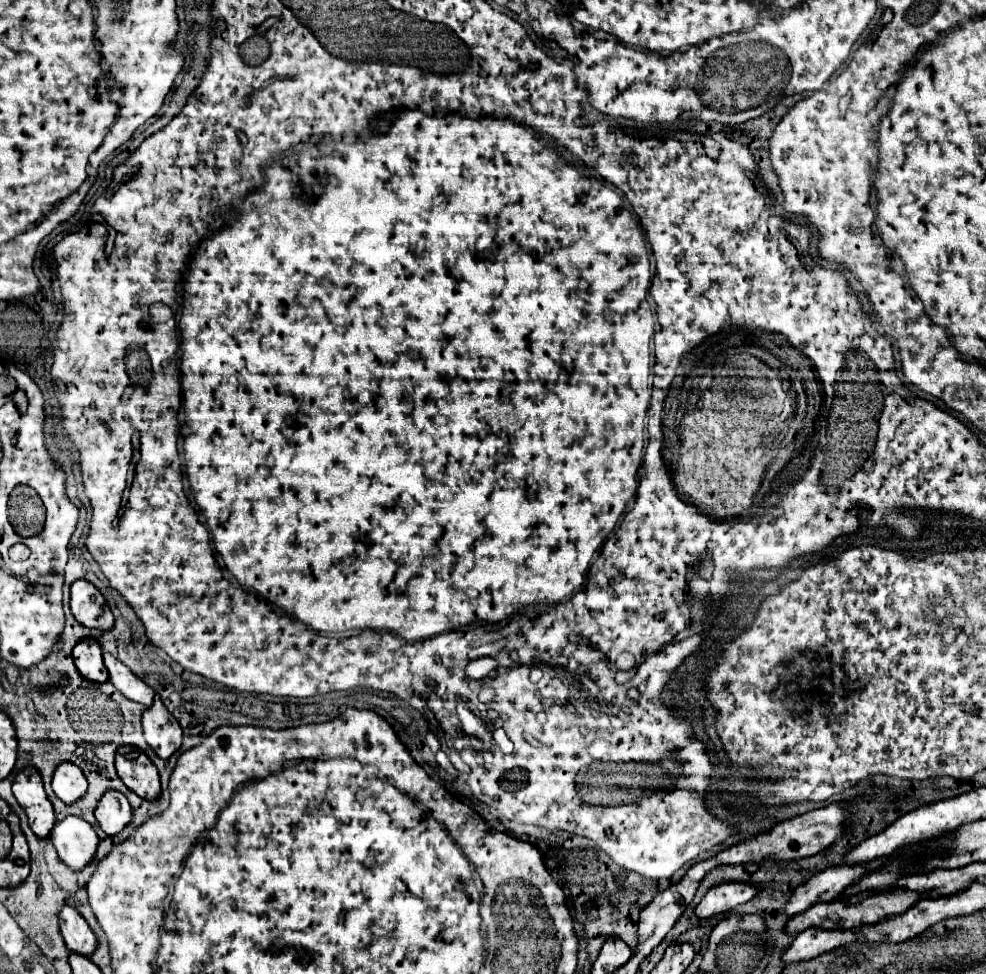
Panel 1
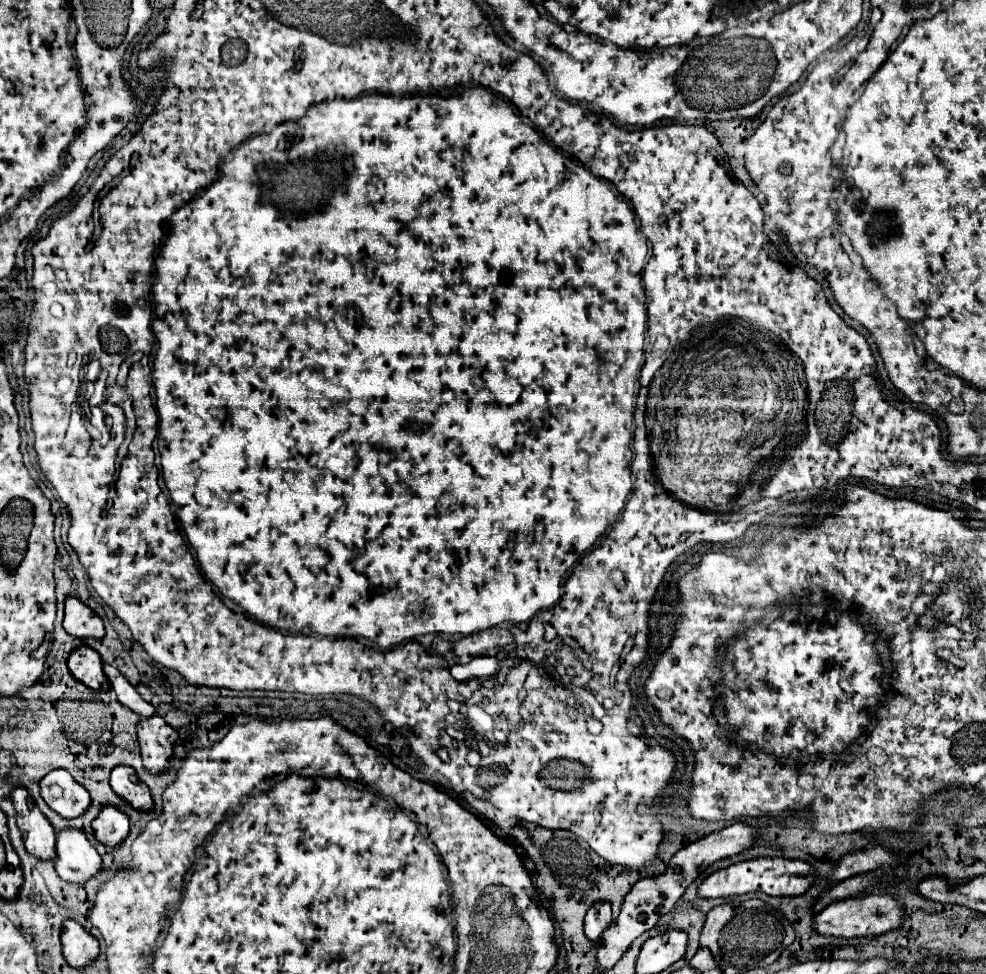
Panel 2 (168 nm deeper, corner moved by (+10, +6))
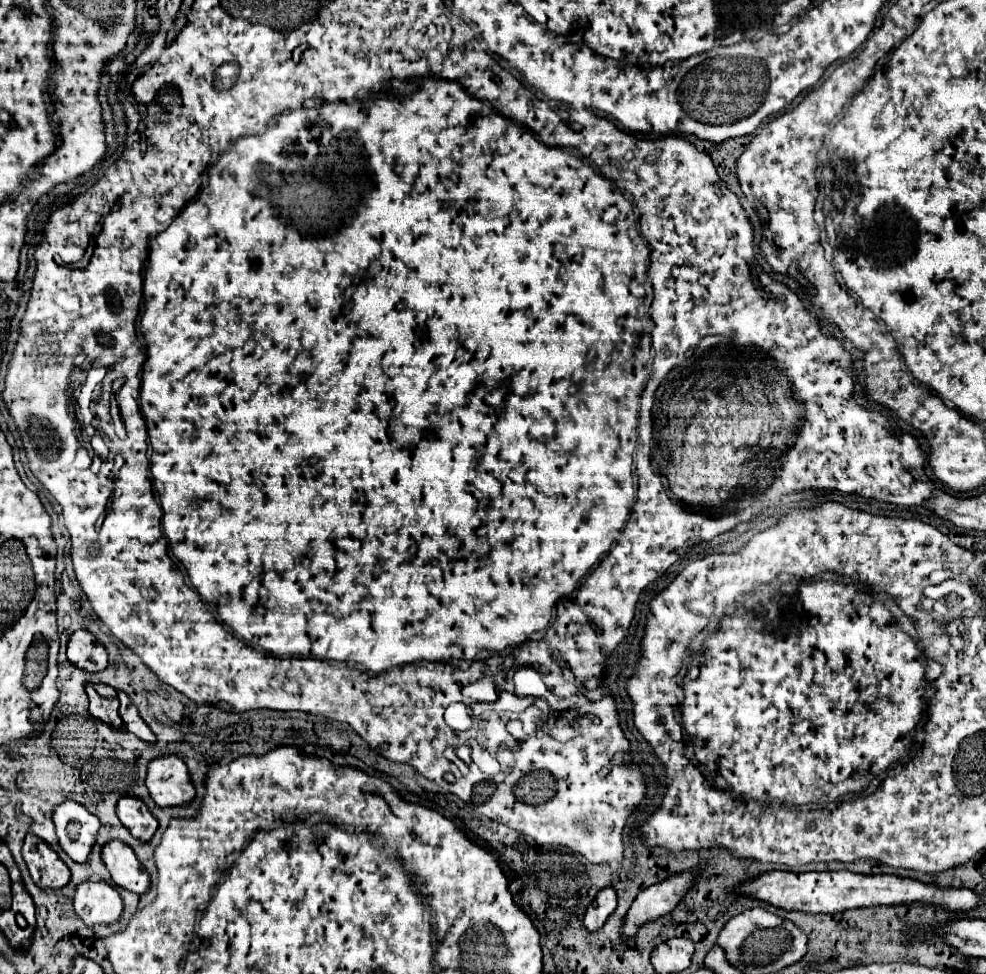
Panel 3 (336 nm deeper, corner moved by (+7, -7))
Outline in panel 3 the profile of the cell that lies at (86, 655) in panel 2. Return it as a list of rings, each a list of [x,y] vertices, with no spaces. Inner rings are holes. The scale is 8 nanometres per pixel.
[[[87,685],[87,695],[89,695],[89,713],[105,721],[107,725],[113,725],[115,729],[121,729],[123,721],[117,713],[119,709],[119,699],[117,691],[109,685]]]

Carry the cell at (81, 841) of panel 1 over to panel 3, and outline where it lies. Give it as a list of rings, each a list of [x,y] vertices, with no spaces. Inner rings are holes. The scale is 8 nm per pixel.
[[[97,881],[97,883],[83,883],[77,887],[73,907],[87,927],[111,925],[119,921],[123,901],[115,887],[111,887],[105,881]]]

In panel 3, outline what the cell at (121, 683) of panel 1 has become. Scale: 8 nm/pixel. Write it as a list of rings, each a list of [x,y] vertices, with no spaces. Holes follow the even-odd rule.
[[[119,691],[119,701],[121,701],[119,715],[123,719],[125,729],[129,729],[129,733],[133,733],[135,737],[141,737],[141,741],[155,743],[157,741],[155,739],[155,733],[149,729],[149,725],[145,725],[145,721],[137,713],[137,707],[131,703],[131,699],[123,691]]]

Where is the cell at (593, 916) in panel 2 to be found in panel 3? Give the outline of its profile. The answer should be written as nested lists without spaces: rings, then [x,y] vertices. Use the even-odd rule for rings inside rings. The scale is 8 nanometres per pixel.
[[[605,887],[597,893],[597,897],[593,899],[593,903],[587,907],[585,911],[585,927],[589,931],[595,931],[599,929],[607,917],[615,911],[615,905],[617,905],[617,893],[613,887]]]

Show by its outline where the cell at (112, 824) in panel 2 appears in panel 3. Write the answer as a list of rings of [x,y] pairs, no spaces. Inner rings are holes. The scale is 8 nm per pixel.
[[[111,841],[103,847],[103,863],[107,865],[111,879],[117,887],[143,895],[149,891],[151,879],[147,869],[137,861],[133,849],[121,841]]]

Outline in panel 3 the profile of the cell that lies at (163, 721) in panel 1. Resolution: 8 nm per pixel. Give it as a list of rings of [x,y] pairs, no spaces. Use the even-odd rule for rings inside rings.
[[[175,755],[153,759],[145,785],[157,807],[183,807],[195,799],[187,765]]]

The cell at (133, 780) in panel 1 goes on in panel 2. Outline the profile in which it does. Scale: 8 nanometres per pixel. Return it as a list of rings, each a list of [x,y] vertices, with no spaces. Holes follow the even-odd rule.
[[[118,766],[110,774],[110,786],[112,790],[124,798],[128,804],[132,804],[138,810],[150,810],[152,808],[152,796],[146,784],[138,778],[134,768],[130,766]]]

